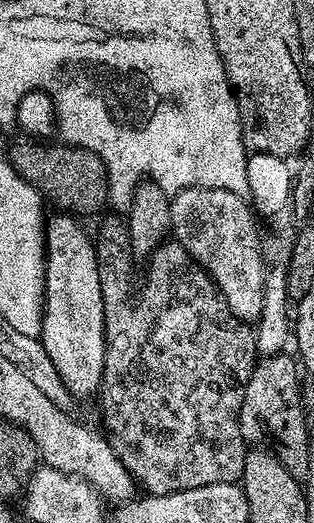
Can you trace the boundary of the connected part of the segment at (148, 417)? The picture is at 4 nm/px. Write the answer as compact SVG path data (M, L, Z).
M111 215L99 227L99 239L94 240L97 257L97 281L101 281L103 302L103 337L107 348L103 358L103 380L99 383L97 400L103 406L105 434L111 440L111 447L125 465L125 469L136 484L148 495L171 494L179 490L195 489L197 486L212 485L214 482L236 482L243 474L245 457L249 447L239 428L239 414L243 400L243 386L249 381L251 370L257 362L255 350L256 332L250 322L237 318L217 285L204 267L193 258L177 241L164 241L146 260L147 272L139 287L139 300L135 300L135 263L131 251L131 239L127 235L127 224L122 218Z

